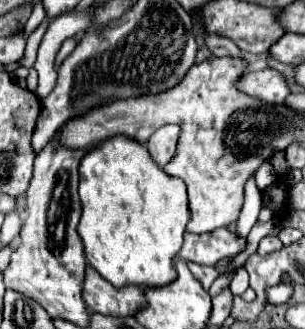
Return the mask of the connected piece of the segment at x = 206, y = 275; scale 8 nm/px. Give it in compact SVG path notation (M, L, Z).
M187 263L187 267L191 269L191 273L201 281L201 285L205 289L209 289L213 285L213 281L219 277L217 269L215 267L203 267L203 265L197 265L197 263Z

